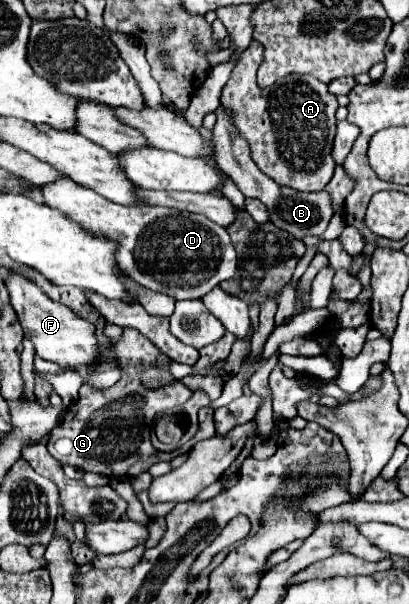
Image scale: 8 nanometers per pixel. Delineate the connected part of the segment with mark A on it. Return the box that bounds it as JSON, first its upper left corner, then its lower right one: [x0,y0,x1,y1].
[221,40,337,192]

